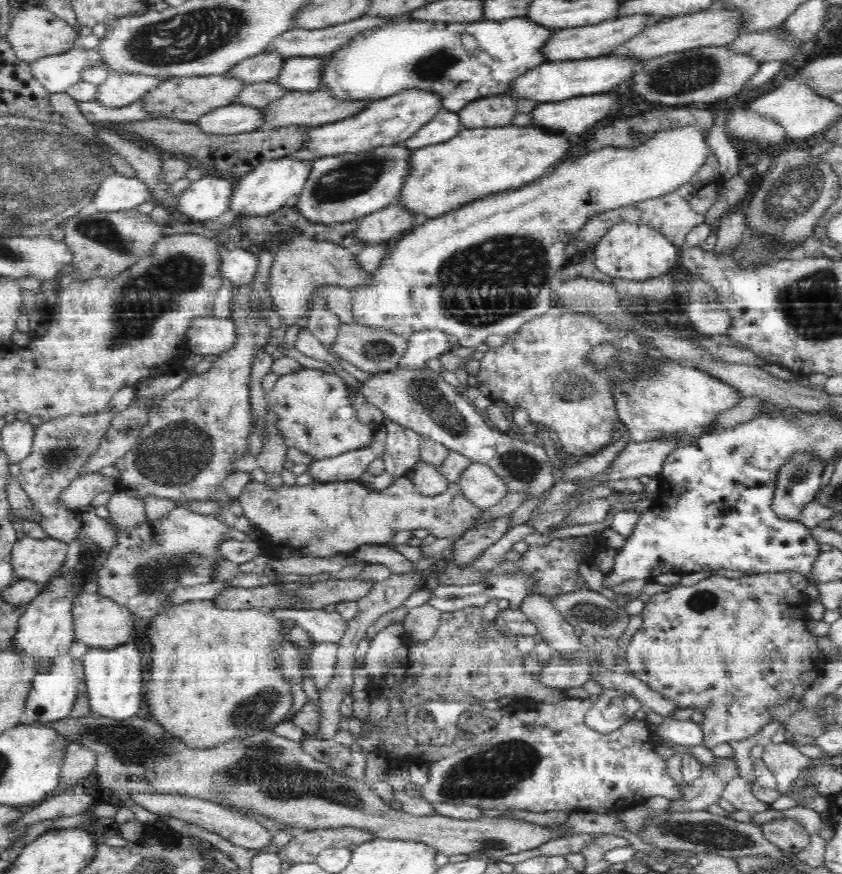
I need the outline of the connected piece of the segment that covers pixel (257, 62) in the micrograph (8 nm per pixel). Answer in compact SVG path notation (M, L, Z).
M260 52L253 57L238 62L226 73L226 76L237 78L244 85L270 82L270 80L278 78L283 61L278 53Z

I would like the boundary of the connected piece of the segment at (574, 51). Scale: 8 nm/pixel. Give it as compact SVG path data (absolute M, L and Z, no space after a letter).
M644 16L615 17L598 24L559 29L552 33L551 37L543 43L543 46L539 48L539 52L543 54L544 62L581 61L586 58L608 55L611 50L637 35L639 31L644 30L648 25L654 24L654 22L656 20Z

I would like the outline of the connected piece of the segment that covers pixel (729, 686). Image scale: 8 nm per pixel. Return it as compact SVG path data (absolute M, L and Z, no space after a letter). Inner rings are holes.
M770 571L753 575L744 575L738 579L727 578L720 575L712 575L692 586L676 585L671 590L652 595L649 600L642 605L641 617L642 627L637 630L631 641L627 644L626 662L628 662L629 672L648 685L655 693L666 697L668 701L678 708L688 708L694 706L702 710L704 719L700 723L704 731L704 747L711 749L722 742L730 740L744 740L754 736L763 726L772 722L772 713L770 706L782 704L788 698L803 698L804 692L810 688L810 685L816 680L818 670L826 659L818 649L818 637L808 632L808 618L806 618L806 602L802 600L804 590L808 584L808 577L798 573L798 571Z

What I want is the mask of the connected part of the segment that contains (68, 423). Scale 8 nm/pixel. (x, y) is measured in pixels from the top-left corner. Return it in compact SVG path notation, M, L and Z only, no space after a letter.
M108 406L96 415L64 417L56 421L44 421L36 426L33 452L19 461L21 472L17 476L17 482L30 495L34 509L40 513L40 518L36 518L34 522L37 522L49 537L66 543L78 538L81 526L76 510L61 504L59 496L84 470L87 458L97 449L104 433L110 428L111 420L117 414L118 412Z

